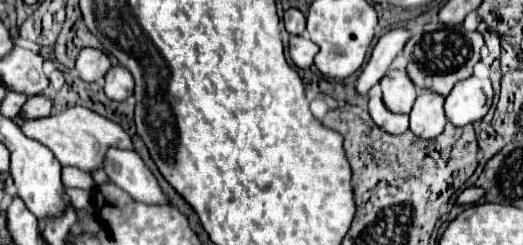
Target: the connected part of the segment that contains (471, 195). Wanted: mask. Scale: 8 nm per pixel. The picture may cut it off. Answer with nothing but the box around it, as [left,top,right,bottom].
[456,186,484,204]

